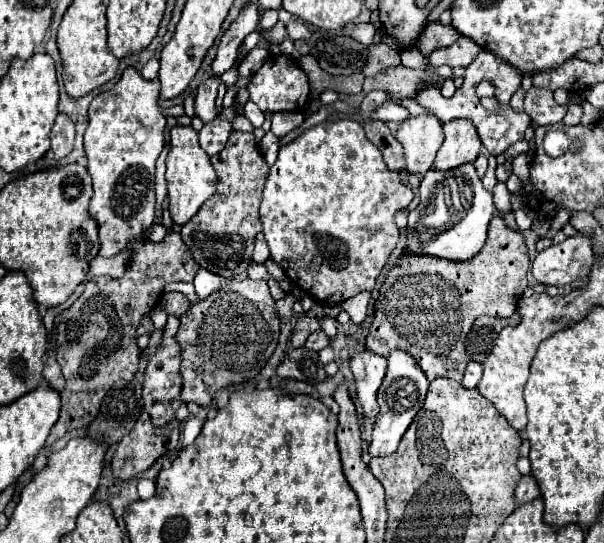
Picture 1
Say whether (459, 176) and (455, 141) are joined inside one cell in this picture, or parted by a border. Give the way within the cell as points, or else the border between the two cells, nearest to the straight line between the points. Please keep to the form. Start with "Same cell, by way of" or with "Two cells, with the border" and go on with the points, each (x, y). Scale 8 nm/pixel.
Two cells, with the border (431, 169), (435, 169), (438, 171), (449, 171), (454, 169), (454, 167), (464, 165), (464, 163), (473, 163)

